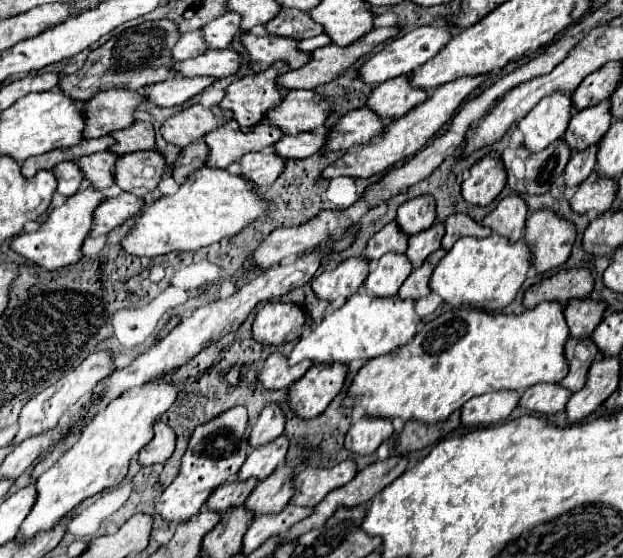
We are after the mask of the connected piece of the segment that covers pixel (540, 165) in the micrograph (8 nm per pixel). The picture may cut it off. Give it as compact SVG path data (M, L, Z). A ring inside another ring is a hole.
M563 139L551 143L547 149L533 155L531 151L525 151L525 147L517 149L505 149L501 159L507 169L507 185L517 195L541 195L547 193L555 181L563 175L563 169L569 161L571 149ZM521 159L525 167L525 177L515 177L511 171L511 161Z

